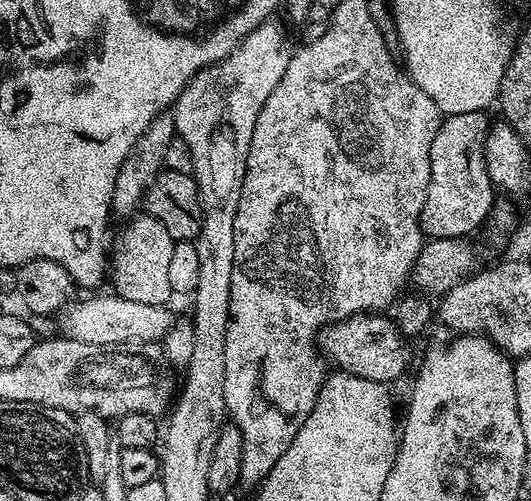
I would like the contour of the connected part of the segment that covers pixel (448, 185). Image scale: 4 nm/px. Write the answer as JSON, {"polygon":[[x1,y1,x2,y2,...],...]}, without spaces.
{"polygon":[[472,112,471,114,455,114,445,116,441,121,439,130,435,134,435,142,431,142,431,178,427,186,427,198,423,202,421,211,421,231,426,237,433,238,438,235,439,229,429,219,432,216,453,216,452,235,462,238,468,237,482,227,489,219,489,213,495,207,495,185,489,176,485,165,485,134,489,130,490,117,485,112]]}

